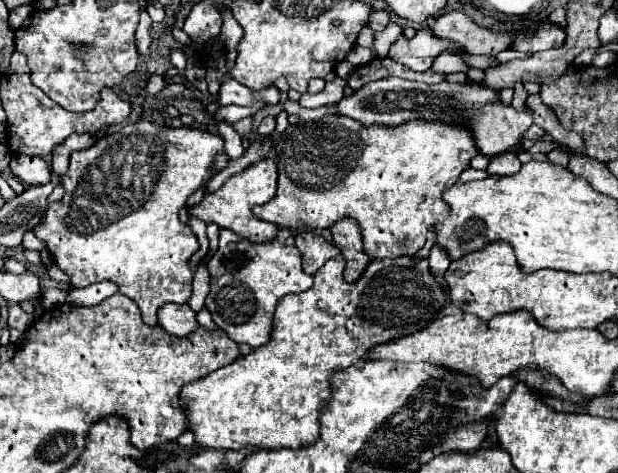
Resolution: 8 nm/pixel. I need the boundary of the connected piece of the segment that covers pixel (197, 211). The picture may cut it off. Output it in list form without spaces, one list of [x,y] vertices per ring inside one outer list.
[[[264,158],[258,160],[254,164],[250,164],[246,170],[230,176],[216,192],[204,194],[202,202],[198,202],[196,206],[190,206],[190,216],[204,220],[206,224],[218,224],[220,228],[228,228],[236,234],[240,234],[242,238],[250,240],[250,242],[266,242],[266,240],[274,240],[278,226],[270,226],[268,222],[262,222],[258,218],[254,218],[254,214],[250,212],[252,206],[256,204],[266,204],[270,198],[274,198],[276,194],[276,180],[278,180],[278,172],[276,172],[276,164],[272,158]]]

